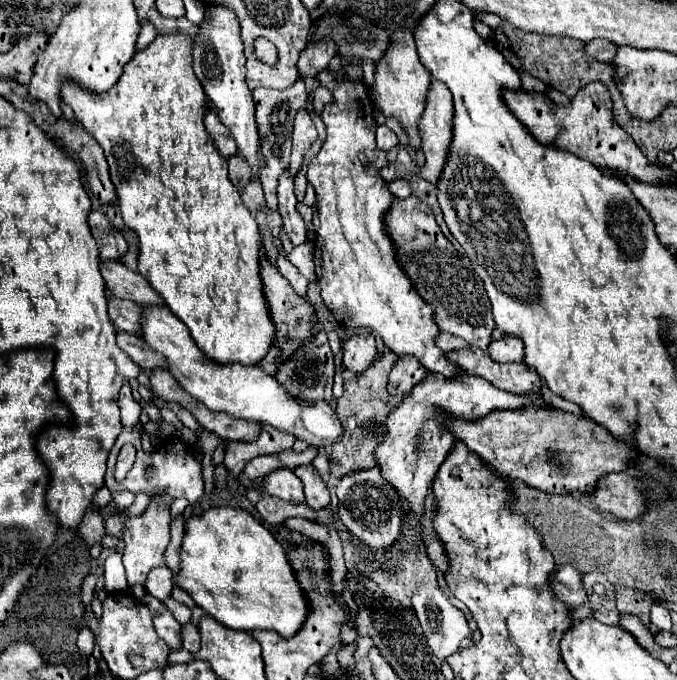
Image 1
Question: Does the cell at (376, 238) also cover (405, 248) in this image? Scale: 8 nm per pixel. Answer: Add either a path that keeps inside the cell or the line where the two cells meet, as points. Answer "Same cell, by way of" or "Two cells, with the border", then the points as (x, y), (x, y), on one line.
Two cells, with the border (395, 198), (383, 217), (385, 231), (393, 244), (399, 267), (404, 271), (407, 279), (410, 279), (411, 287), (414, 287), (418, 296), (424, 300)

